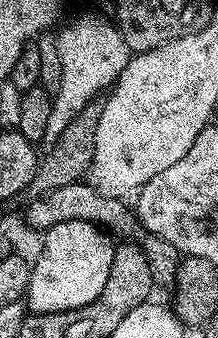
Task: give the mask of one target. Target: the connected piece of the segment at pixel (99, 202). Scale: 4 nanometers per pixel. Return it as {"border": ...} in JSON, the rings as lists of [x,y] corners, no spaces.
{"border":[[[81,180],[64,187],[56,187],[43,197],[33,198],[29,204],[30,206],[26,209],[26,221],[32,228],[45,231],[68,220],[89,221],[115,238],[129,239],[135,245],[140,246],[144,251],[144,259],[148,259],[148,271],[152,271],[155,286],[173,286],[180,264],[178,249],[172,247],[172,243],[168,243],[168,239],[145,229],[138,219],[137,212],[131,206],[129,209],[123,198],[100,195],[100,191],[96,191],[85,180]]]}

